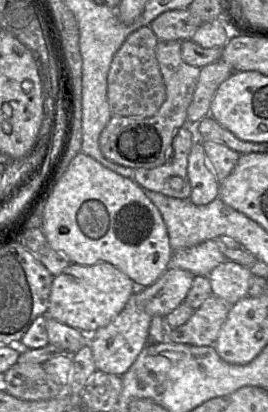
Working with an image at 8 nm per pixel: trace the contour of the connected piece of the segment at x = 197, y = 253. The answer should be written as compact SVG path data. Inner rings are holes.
M218 237L190 248L172 251L170 266L187 270L194 276L208 276L213 268L228 260L222 254L222 248L226 246Z

